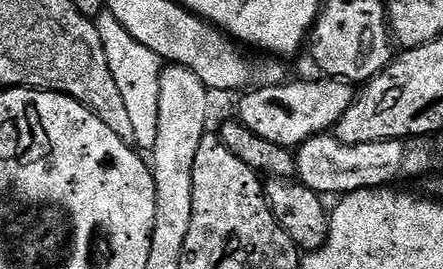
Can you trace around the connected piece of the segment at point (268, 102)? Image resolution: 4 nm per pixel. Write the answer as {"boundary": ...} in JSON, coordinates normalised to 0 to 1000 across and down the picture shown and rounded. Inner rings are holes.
{"boundary":[[[716,286],[718,294],[673,294],[666,309],[643,301],[614,323],[564,331],[537,383],[535,454],[549,457],[578,509],[596,509],[596,524],[614,524],[614,539],[670,554],[686,524],[743,491],[777,435],[786,390],[799,372],[801,327],[779,294]]]}

